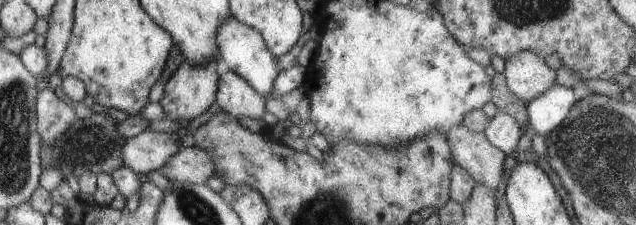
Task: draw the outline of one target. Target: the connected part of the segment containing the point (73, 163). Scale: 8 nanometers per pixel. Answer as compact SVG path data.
M93 113L87 119L78 119L70 125L64 134L58 137L53 143L42 140L40 143L41 169L46 170L56 167L60 171L61 177L68 180L70 175L80 178L86 171L94 174L112 174L119 169L122 164L121 148L125 145L126 139L120 138L115 131L118 122L110 117Z

